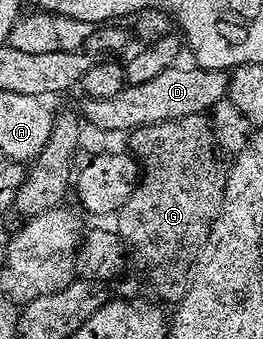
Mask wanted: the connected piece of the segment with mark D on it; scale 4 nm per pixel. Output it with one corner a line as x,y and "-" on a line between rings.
174,65
163,69
151,81
143,81
143,85
127,85
115,97
102,99
82,98
79,104
80,114
84,122
101,131
125,131
132,133
138,127
146,127
152,123
171,121
179,117
205,115
212,112
213,106
229,94
229,75
224,71
207,69
204,71
196,65
181,67

